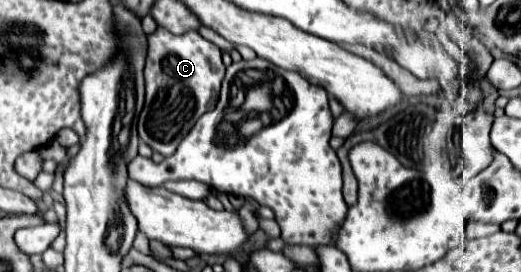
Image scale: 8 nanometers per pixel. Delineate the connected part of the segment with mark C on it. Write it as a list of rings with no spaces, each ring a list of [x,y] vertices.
[[[159,27],[153,35],[149,35],[149,53],[145,65],[147,97],[137,125],[141,141],[145,141],[163,157],[175,153],[177,145],[191,131],[197,119],[209,109],[213,101],[219,99],[223,77],[225,65],[217,45],[203,39],[197,31],[173,35]]]

